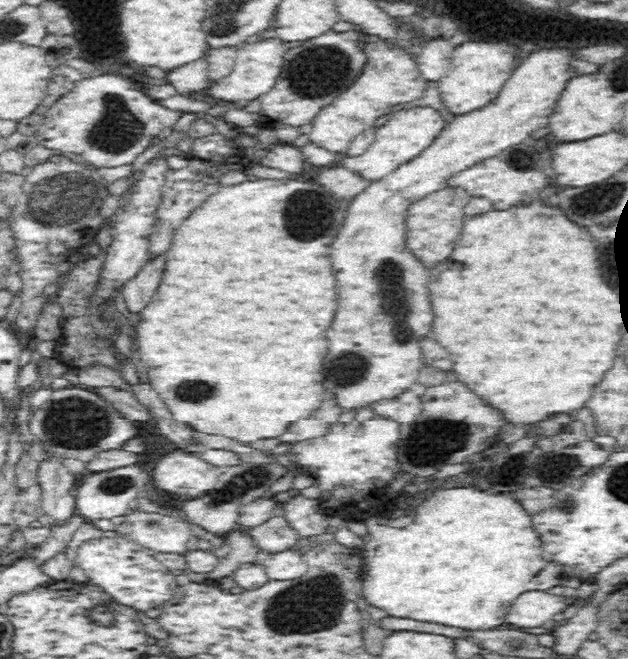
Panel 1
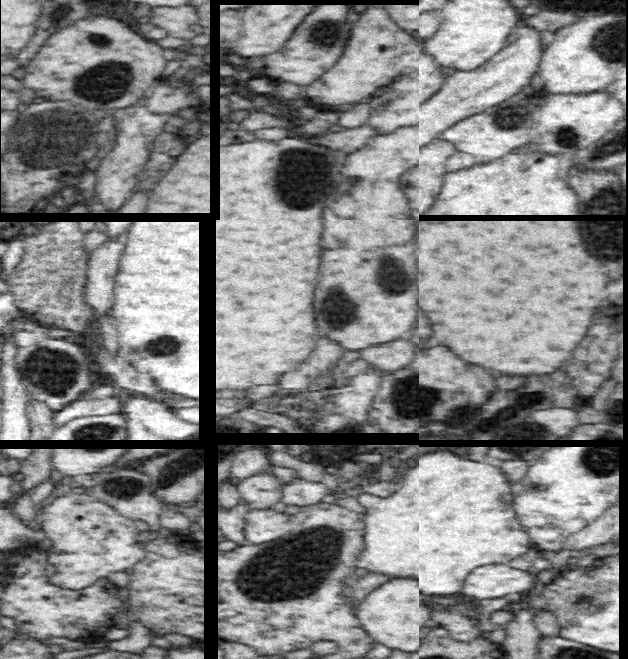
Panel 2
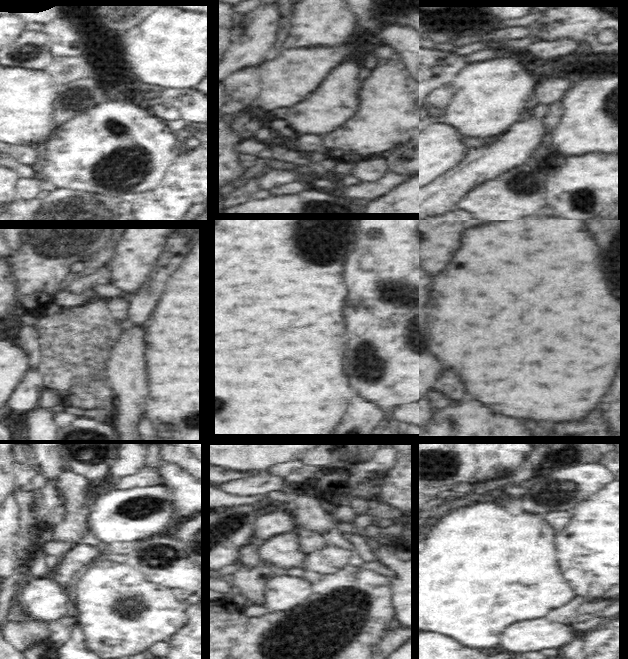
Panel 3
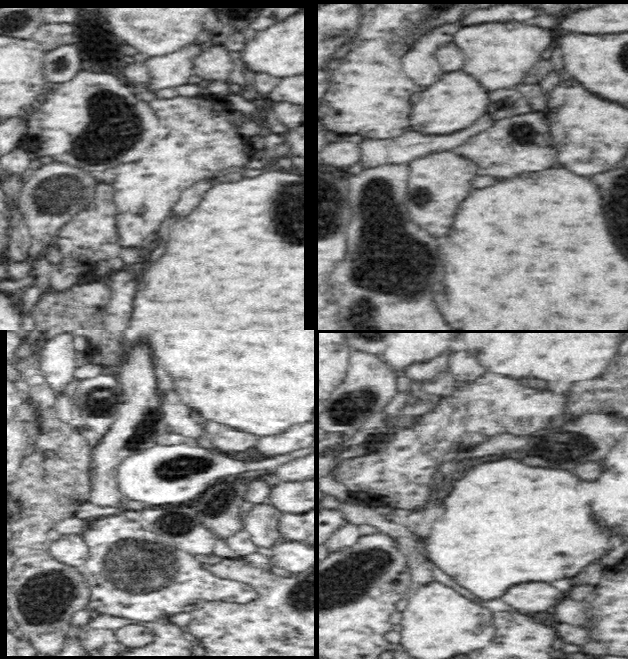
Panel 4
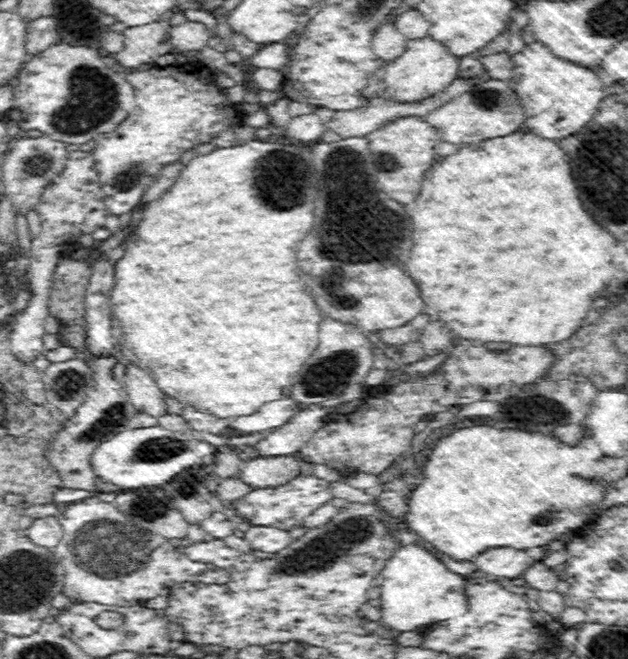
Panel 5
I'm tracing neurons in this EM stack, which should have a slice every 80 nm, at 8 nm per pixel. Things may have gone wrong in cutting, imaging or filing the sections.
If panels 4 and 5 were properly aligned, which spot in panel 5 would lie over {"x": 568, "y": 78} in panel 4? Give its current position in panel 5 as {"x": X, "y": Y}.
{"x": 531, "y": 47}

